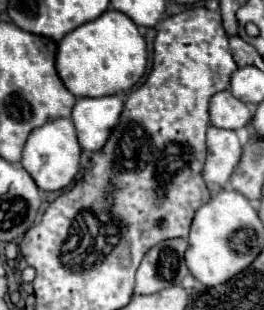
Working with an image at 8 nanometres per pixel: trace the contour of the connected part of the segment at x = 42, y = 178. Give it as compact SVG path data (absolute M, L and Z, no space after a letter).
M54 119L32 131L24 145L22 167L32 175L42 191L60 191L72 183L80 169L80 145L70 119Z

